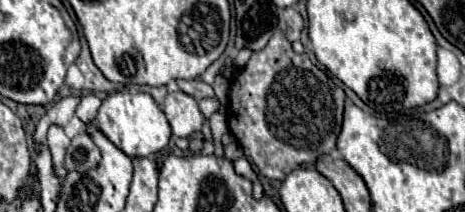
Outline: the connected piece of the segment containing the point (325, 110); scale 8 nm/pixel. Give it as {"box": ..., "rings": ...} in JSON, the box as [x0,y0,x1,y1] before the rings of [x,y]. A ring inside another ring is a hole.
{"box":[227,30,345,180],"rings":[[[277,30],[269,44],[261,52],[253,52],[247,66],[235,76],[231,84],[231,112],[227,122],[255,170],[265,178],[283,180],[291,170],[299,168],[301,164],[311,164],[321,154],[335,148],[343,122],[343,100],[345,92],[323,70],[319,70],[307,54],[295,54],[285,34]]]}

